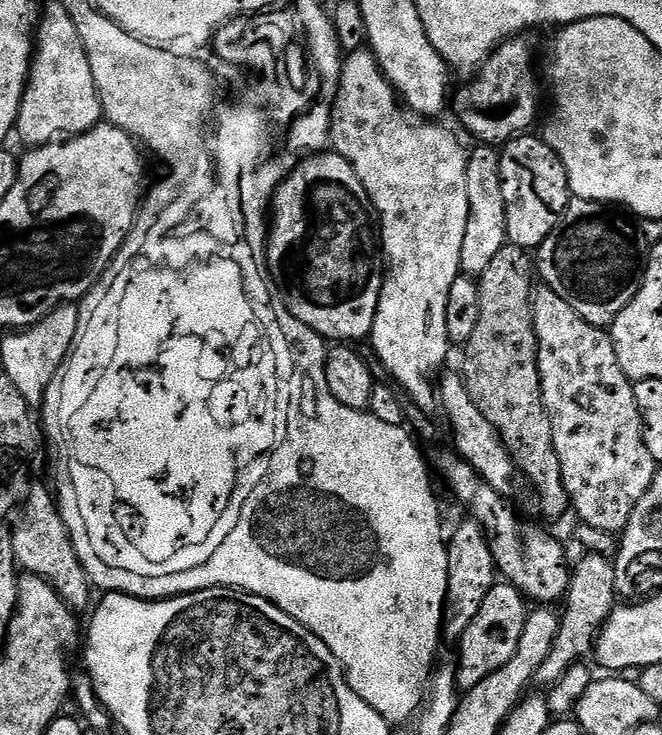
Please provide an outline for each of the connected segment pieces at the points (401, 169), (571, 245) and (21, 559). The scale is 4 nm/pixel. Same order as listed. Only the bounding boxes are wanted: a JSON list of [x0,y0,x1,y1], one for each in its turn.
[[330,50,470,414],[534,199,646,329],[10,482,94,610]]

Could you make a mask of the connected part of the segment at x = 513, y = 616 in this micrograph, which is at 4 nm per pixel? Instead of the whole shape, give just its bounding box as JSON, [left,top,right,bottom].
[456,582,530,693]

